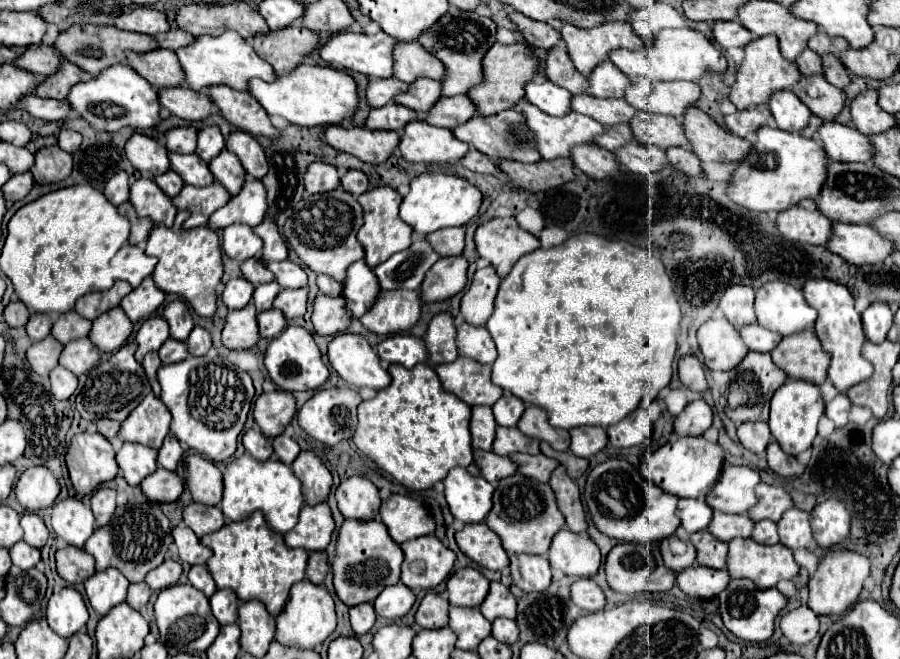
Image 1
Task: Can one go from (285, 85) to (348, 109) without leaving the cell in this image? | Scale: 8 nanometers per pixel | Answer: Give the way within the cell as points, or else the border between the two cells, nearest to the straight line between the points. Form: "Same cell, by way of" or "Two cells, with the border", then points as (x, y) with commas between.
Same cell, by way of (347, 110)

